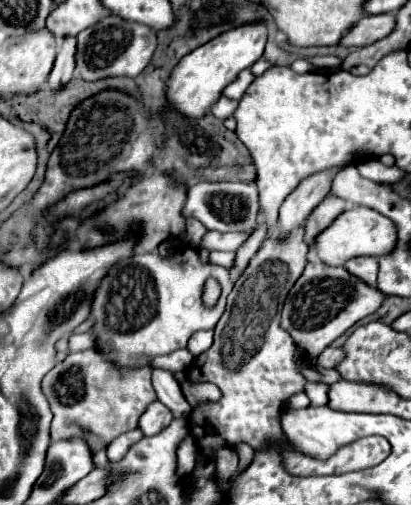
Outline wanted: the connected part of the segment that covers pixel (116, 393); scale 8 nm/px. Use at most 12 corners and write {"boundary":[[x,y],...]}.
{"boundary":[[94,349],[42,379],[50,437],[108,443],[156,399],[152,367],[118,369]]}

